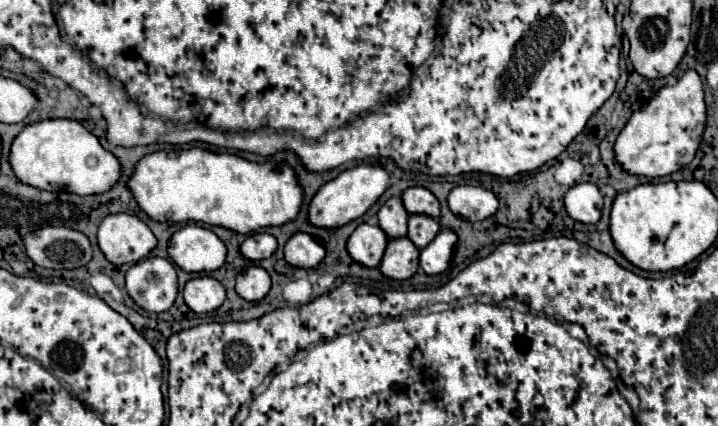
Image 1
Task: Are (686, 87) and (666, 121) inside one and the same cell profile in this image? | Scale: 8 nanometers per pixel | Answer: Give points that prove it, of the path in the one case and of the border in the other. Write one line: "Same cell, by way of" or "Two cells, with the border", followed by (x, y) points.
Same cell, by way of (671, 101)

